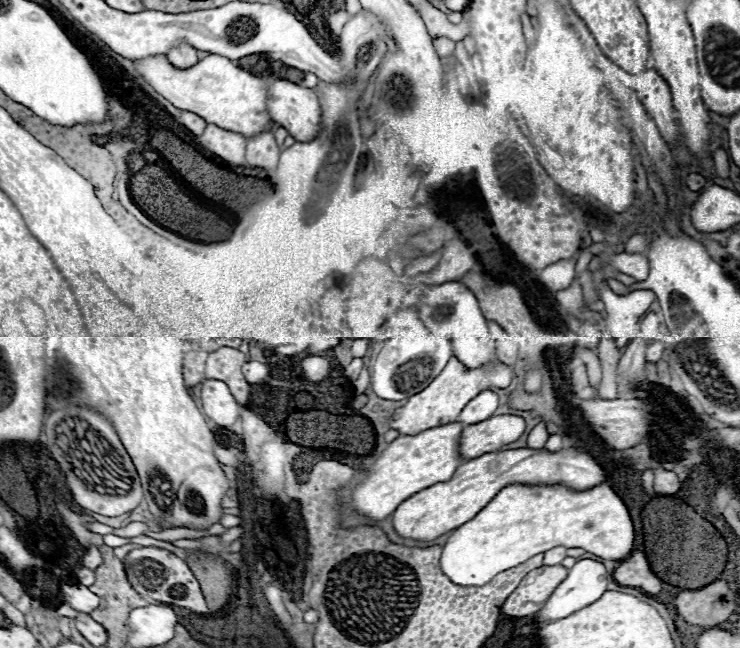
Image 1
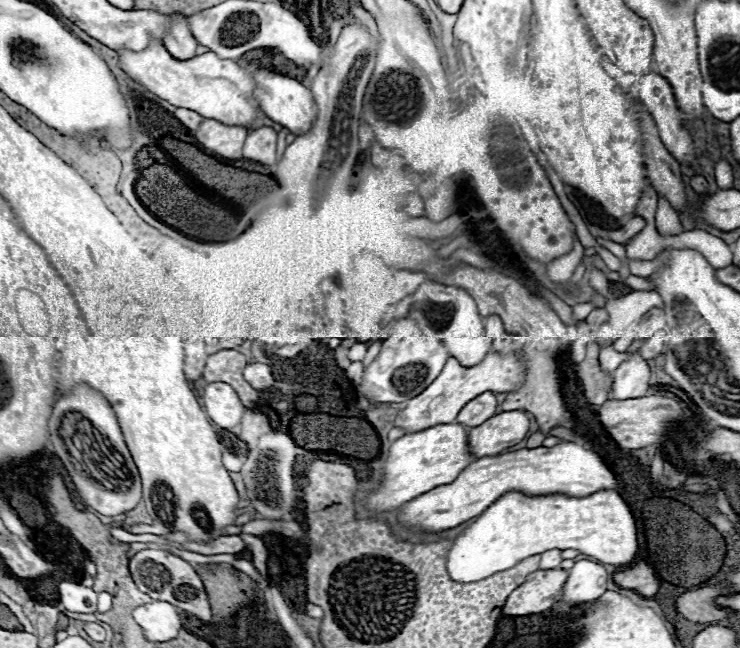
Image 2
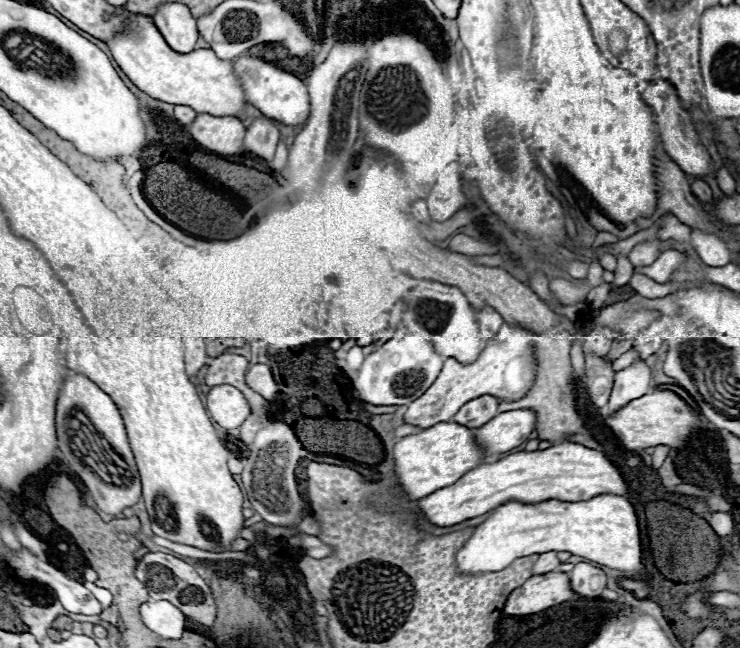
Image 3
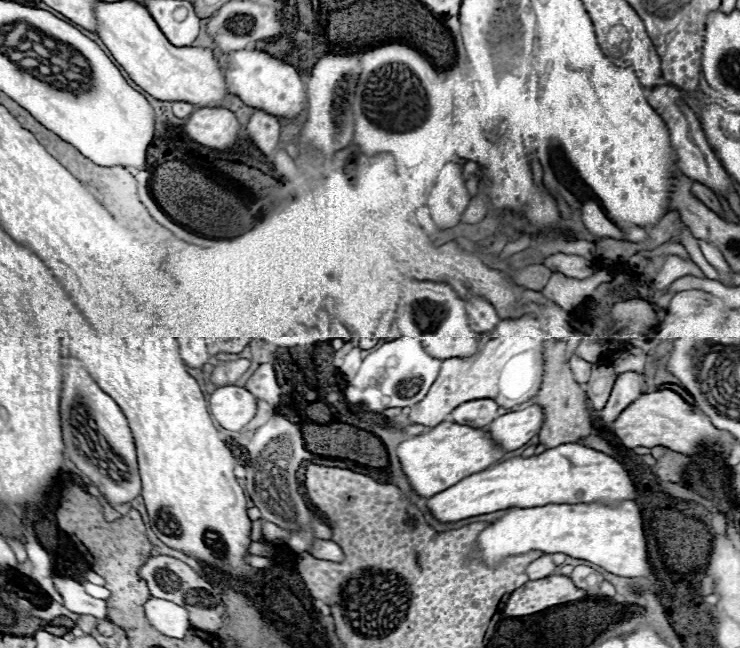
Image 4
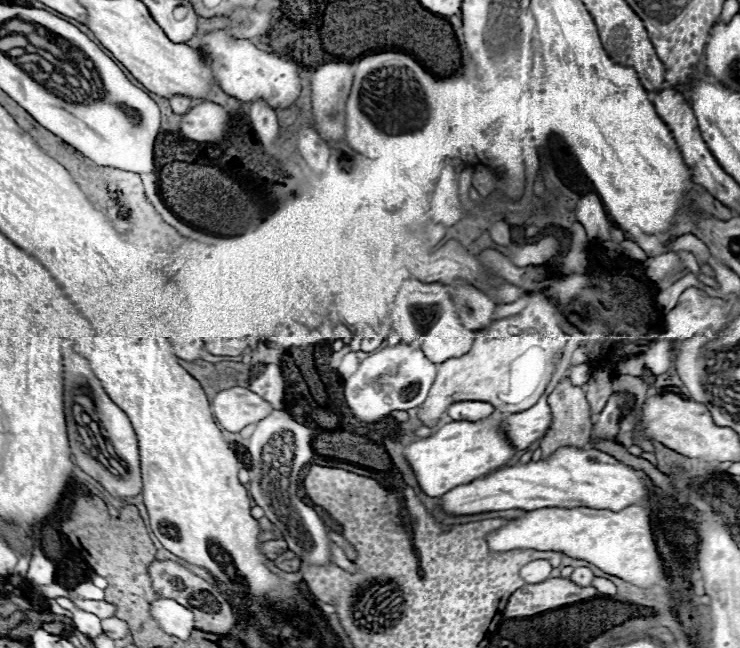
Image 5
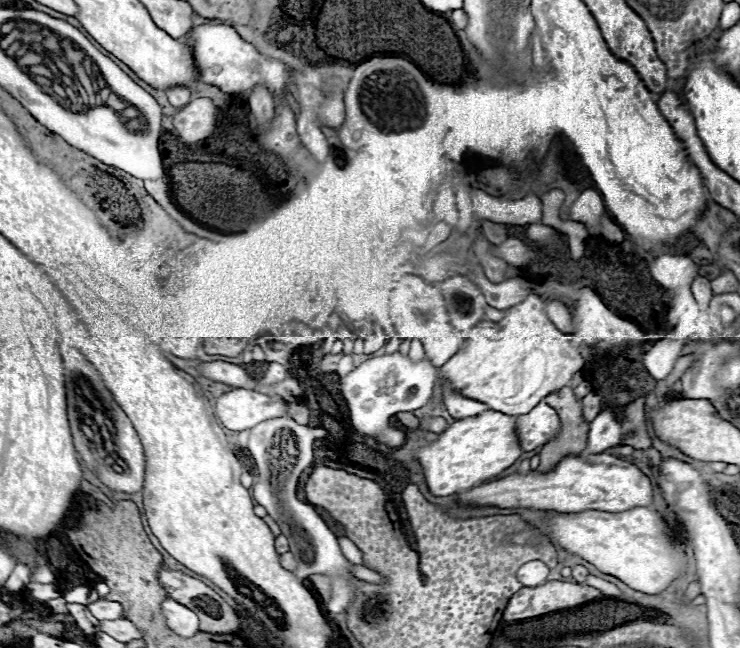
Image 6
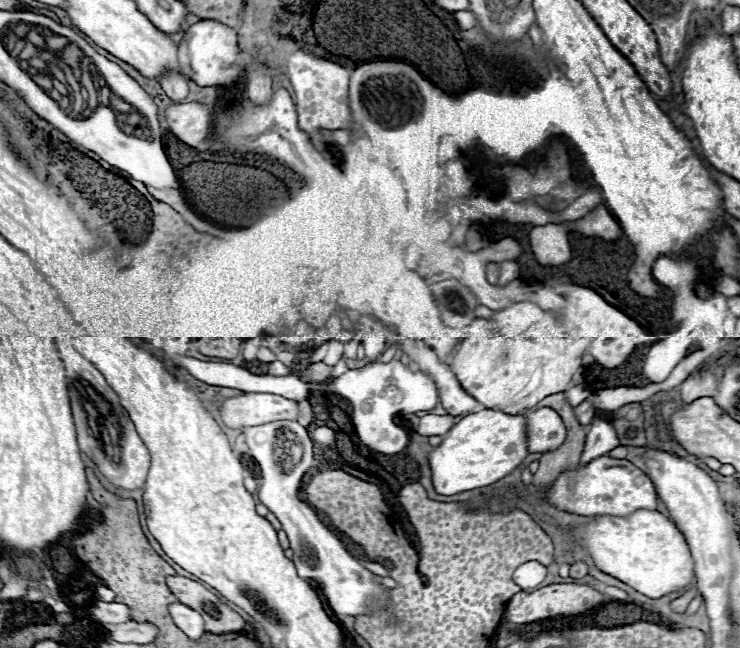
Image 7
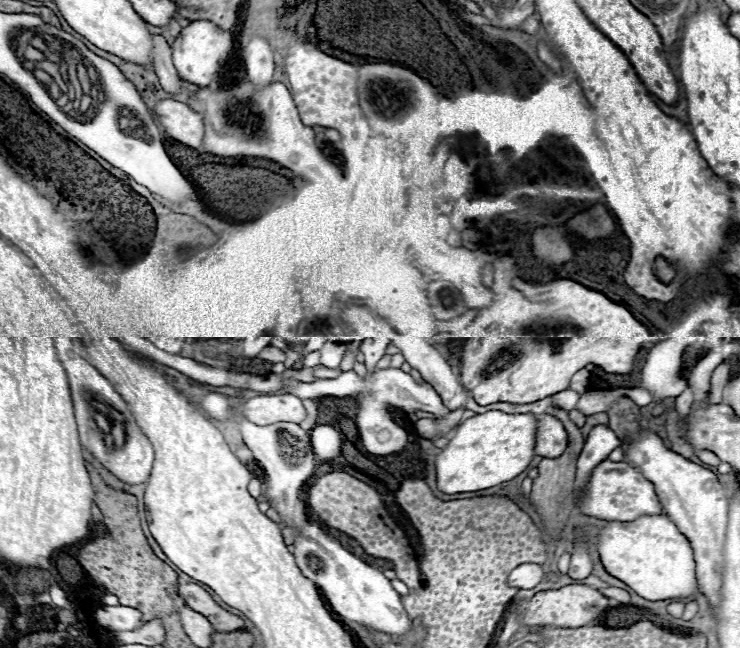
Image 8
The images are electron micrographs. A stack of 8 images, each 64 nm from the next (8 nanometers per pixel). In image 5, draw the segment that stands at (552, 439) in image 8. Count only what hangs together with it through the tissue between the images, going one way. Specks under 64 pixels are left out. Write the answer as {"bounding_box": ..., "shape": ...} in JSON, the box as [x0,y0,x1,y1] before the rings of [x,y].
{"bounding_box":[504,396,552,450],"shape":[[[544,396],[530,410],[510,414],[504,420],[506,436],[516,450],[526,450],[534,442],[544,438],[544,434],[548,432],[548,426],[552,426],[552,410]]]}

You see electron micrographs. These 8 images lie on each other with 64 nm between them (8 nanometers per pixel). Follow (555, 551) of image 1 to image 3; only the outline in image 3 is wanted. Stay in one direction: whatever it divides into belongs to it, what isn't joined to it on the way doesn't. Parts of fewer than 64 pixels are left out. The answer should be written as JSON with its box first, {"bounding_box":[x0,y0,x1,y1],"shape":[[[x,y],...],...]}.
{"bounding_box":[532,552,560,576],"shape":[[[544,552],[540,554],[540,558],[536,560],[536,566],[532,568],[532,574],[538,576],[538,574],[548,574],[548,572],[554,572],[556,568],[560,566],[558,558],[556,558],[556,552]]]}

